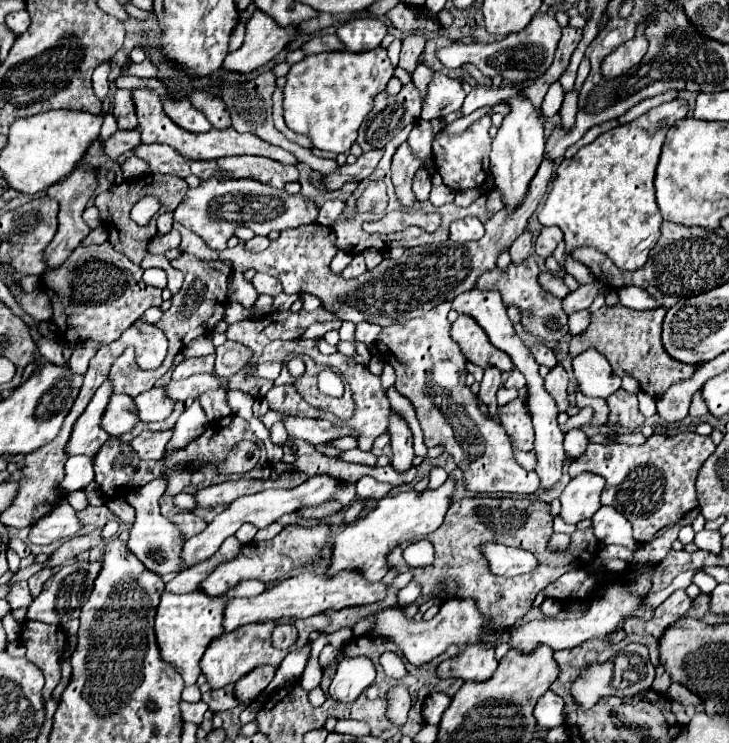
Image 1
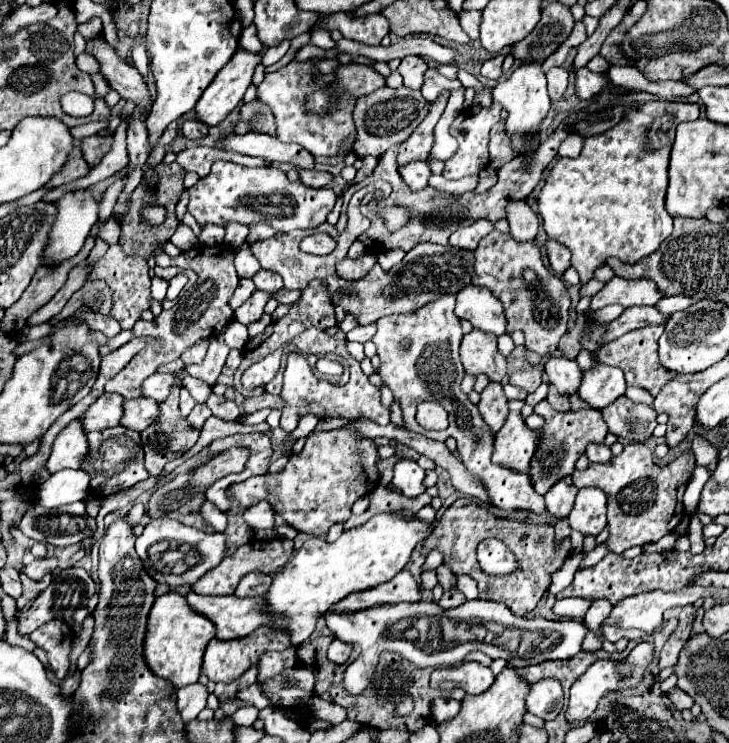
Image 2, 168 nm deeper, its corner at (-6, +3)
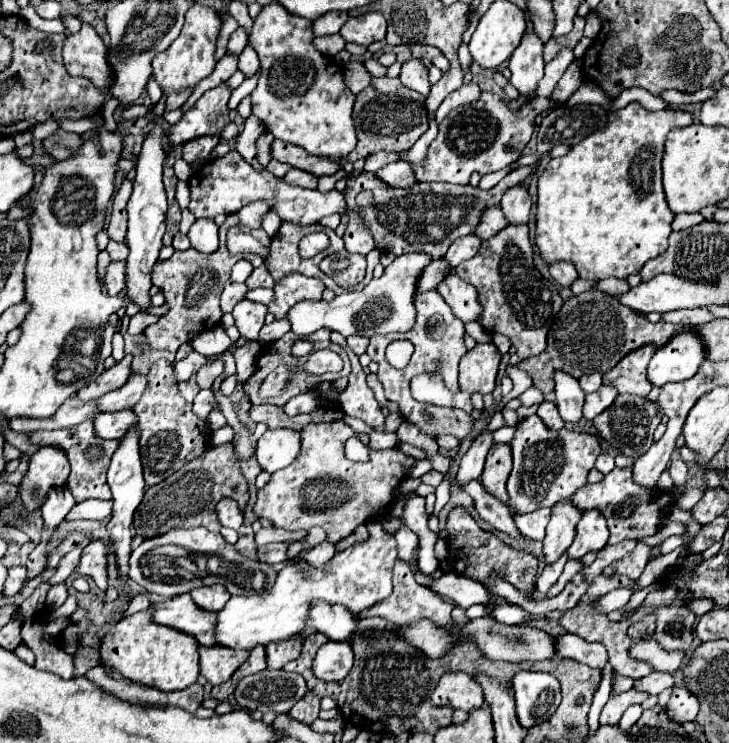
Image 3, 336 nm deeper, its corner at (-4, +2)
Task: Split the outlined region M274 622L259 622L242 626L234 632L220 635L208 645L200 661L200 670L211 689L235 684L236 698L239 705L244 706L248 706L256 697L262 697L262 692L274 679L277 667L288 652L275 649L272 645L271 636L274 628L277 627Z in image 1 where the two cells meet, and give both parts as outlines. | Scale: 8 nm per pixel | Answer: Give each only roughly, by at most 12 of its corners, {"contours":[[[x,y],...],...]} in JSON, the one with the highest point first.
{"contours":[[[274,622],[242,626],[208,645],[200,670],[211,689],[259,665],[278,667]],[[259,665],[236,681],[239,705],[248,706],[274,679],[277,667]]]}

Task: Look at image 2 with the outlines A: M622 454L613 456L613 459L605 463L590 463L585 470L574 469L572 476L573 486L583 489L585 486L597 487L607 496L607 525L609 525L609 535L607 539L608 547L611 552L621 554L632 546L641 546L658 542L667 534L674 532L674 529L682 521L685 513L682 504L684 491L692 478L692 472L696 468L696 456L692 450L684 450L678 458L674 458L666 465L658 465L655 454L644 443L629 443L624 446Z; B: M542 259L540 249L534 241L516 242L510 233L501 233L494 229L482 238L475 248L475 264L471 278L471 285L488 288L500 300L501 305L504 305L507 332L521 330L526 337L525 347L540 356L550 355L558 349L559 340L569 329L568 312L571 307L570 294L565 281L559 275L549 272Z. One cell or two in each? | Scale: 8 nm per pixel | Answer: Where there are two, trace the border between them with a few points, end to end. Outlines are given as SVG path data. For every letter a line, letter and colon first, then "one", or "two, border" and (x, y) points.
A: one
B: one

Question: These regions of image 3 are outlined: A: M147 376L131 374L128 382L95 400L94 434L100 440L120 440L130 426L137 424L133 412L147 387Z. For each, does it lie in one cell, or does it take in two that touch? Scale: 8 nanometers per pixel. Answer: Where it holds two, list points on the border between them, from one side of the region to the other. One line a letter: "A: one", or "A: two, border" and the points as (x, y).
A: two, border (132, 410), (126, 408), (112, 412), (97, 412)

